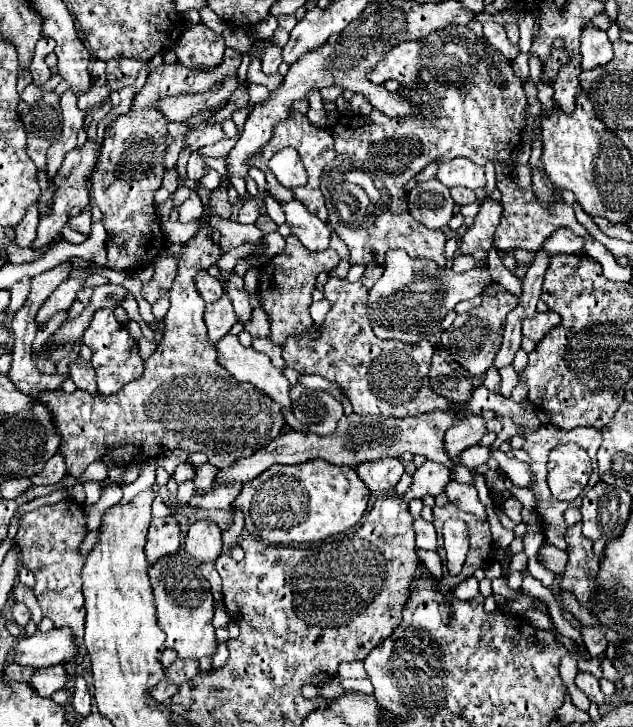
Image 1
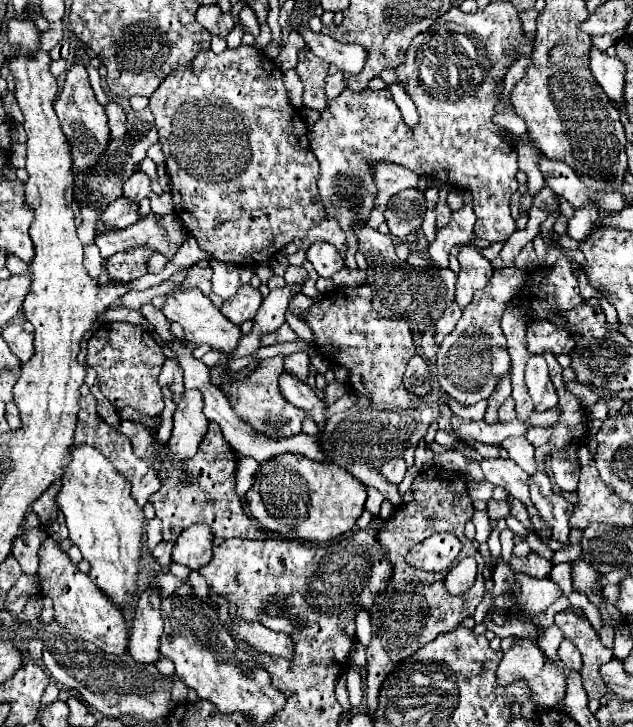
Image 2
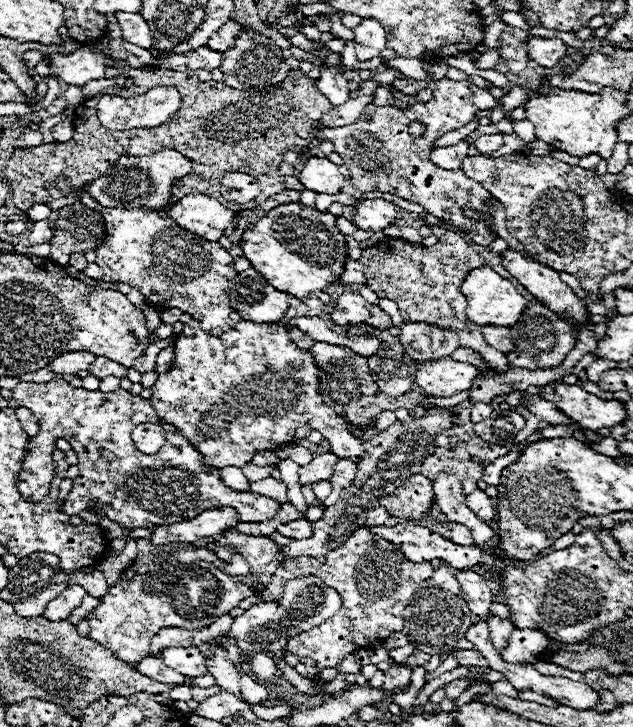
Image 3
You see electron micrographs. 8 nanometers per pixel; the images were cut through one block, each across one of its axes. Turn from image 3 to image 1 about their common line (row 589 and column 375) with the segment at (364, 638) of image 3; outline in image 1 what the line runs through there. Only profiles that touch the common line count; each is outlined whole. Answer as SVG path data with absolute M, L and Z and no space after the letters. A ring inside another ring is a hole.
M372 264L372 268L366 268L364 276L358 282L348 282L348 280L340 280L340 278L330 276L328 282L324 284L324 298L332 304L332 310L326 314L326 320L322 324L322 338L318 342L314 342L312 332L308 336L288 338L284 348L282 348L282 358L284 358L286 366L290 366L302 374L318 374L326 380L336 382L344 390L346 398L352 402L354 412L360 416L410 418L410 416L418 416L418 414L426 414L426 412L434 412L434 410L452 408L454 406L452 400L438 396L430 388L428 372L430 372L434 348L428 340L422 340L420 344L404 344L398 340L380 340L374 334L370 320L368 320L367 300L370 289L380 276L382 276L382 268L376 264Z

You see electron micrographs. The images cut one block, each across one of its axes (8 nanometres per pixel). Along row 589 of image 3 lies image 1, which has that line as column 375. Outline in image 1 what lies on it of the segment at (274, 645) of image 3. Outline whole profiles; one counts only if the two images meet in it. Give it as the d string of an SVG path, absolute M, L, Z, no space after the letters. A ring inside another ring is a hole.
M388 252L382 278L372 286L368 298L368 316L376 336L384 340L400 340L416 344L424 338L438 338L442 334L442 318L462 300L478 296L492 282L488 268L472 268L454 274L452 268L436 266L430 260L414 260L406 252Z

